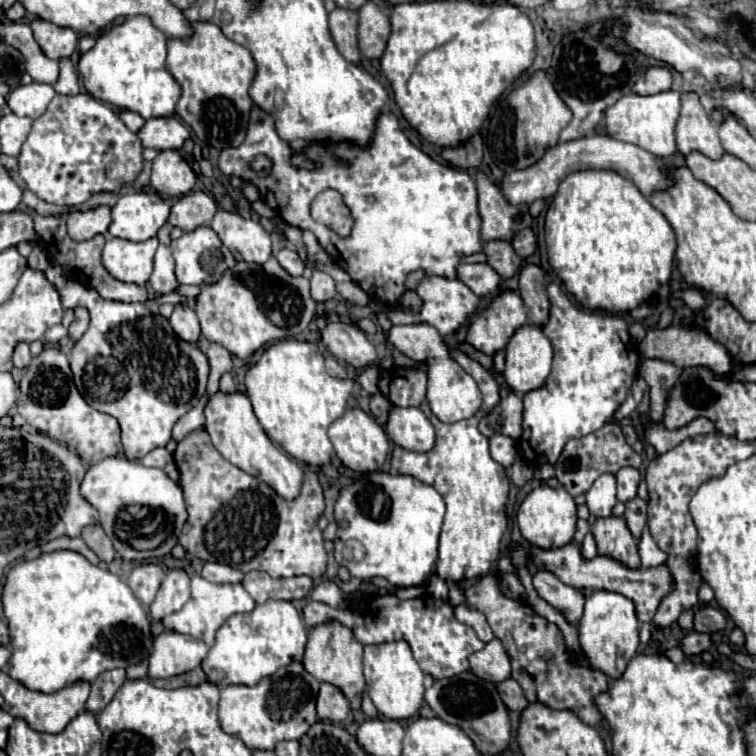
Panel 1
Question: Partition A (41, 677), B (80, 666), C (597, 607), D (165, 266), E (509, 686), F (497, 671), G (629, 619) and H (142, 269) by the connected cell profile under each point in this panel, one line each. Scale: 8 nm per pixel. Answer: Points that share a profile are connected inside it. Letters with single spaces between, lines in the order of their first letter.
A B
C G
D
E
F
H

